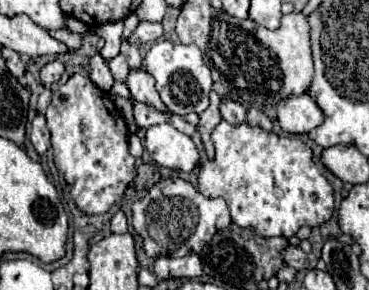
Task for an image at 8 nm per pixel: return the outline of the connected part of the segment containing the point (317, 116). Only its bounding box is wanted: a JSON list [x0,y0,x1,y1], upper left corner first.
[278,92,324,134]

